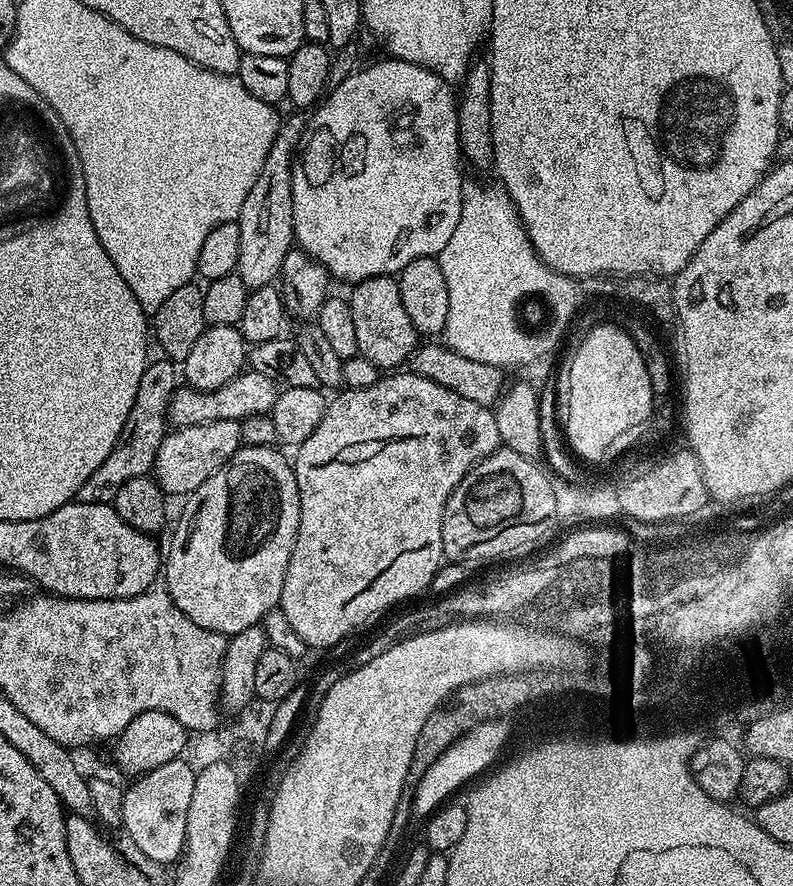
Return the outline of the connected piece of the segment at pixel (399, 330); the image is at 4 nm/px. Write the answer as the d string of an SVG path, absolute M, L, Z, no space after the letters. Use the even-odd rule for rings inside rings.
M395 275L375 276L361 280L347 297L350 314L354 314L354 335L358 338L359 355L370 358L381 370L396 370L407 365L418 347L418 334L402 307L400 282Z

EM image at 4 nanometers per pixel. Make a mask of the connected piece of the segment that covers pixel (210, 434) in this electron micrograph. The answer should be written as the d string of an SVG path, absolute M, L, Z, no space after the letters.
M238 420L206 422L202 426L186 426L169 431L158 448L154 469L154 479L161 490L169 497L184 498L198 490L206 478L222 470L222 466L226 466L232 455L242 447L240 423Z

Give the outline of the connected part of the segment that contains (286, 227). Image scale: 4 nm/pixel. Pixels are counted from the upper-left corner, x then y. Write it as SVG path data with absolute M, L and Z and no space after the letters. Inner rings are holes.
M292 115L296 116L290 117L289 120L287 117L281 123L274 146L270 146L270 154L262 164L262 174L258 174L258 182L254 182L250 194L246 194L246 202L242 202L238 221L238 235L242 237L242 247L238 249L235 275L242 278L249 290L273 283L281 275L286 254L294 248L292 162L300 139L304 137L306 120L303 115Z

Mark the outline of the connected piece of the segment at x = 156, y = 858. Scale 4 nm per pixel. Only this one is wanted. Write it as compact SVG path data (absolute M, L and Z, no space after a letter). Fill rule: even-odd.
M187 759L171 760L133 779L129 788L123 789L122 832L132 839L132 844L148 860L156 864L172 864L181 859L184 837L188 831L190 797L194 795L197 769L187 764Z

